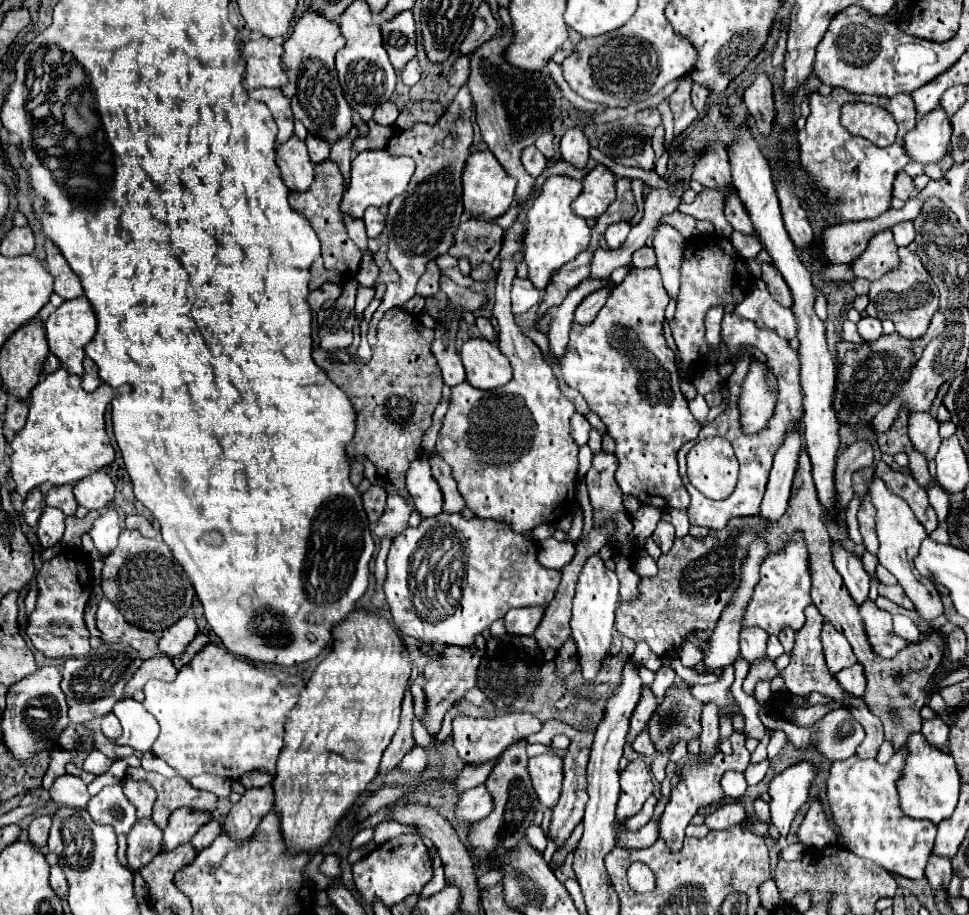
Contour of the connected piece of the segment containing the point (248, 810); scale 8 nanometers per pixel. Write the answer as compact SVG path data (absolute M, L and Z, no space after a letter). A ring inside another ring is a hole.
M261 786L247 790L237 804L229 810L223 828L235 840L247 840L253 836L255 828L259 826L261 818L273 810L273 788Z

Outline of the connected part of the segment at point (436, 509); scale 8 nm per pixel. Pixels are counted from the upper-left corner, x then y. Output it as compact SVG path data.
M423 456L407 470L407 492L421 518L433 518L443 512L443 494L431 476L429 460Z

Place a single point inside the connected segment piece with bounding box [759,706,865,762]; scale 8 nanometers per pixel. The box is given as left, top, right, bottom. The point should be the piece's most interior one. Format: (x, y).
(837, 735)

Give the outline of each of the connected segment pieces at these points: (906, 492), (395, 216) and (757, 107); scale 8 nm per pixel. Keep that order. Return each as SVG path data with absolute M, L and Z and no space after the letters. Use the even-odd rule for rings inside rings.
M879 460L875 464L873 476L881 478L891 492L895 492L897 496L901 496L911 506L911 510L915 512L917 520L925 526L927 534L931 534L937 528L937 524L939 524L937 522L937 514L935 514L933 506L929 504L925 488L921 488L911 476L899 472L897 468L887 466L883 460Z
M463 86L455 98L461 112L455 116L445 110L445 114L435 124L417 122L407 130L397 130L389 142L387 152L395 156L409 156L415 162L415 174L411 176L409 188L397 196L387 210L387 236L389 236L389 262L397 270L399 280L387 286L385 298L377 312L373 314L371 328L381 320L385 310L403 306L409 298L415 296L415 286L425 264L439 254L445 254L453 246L453 236L459 226L463 212L461 198L461 172L465 168L467 156L471 154L473 144L473 126L471 126L471 96L469 88Z
M759 74L757 80L745 90L743 102L753 116L757 130L763 136L771 134L771 124L775 118L775 106L773 106L773 86L765 74Z

